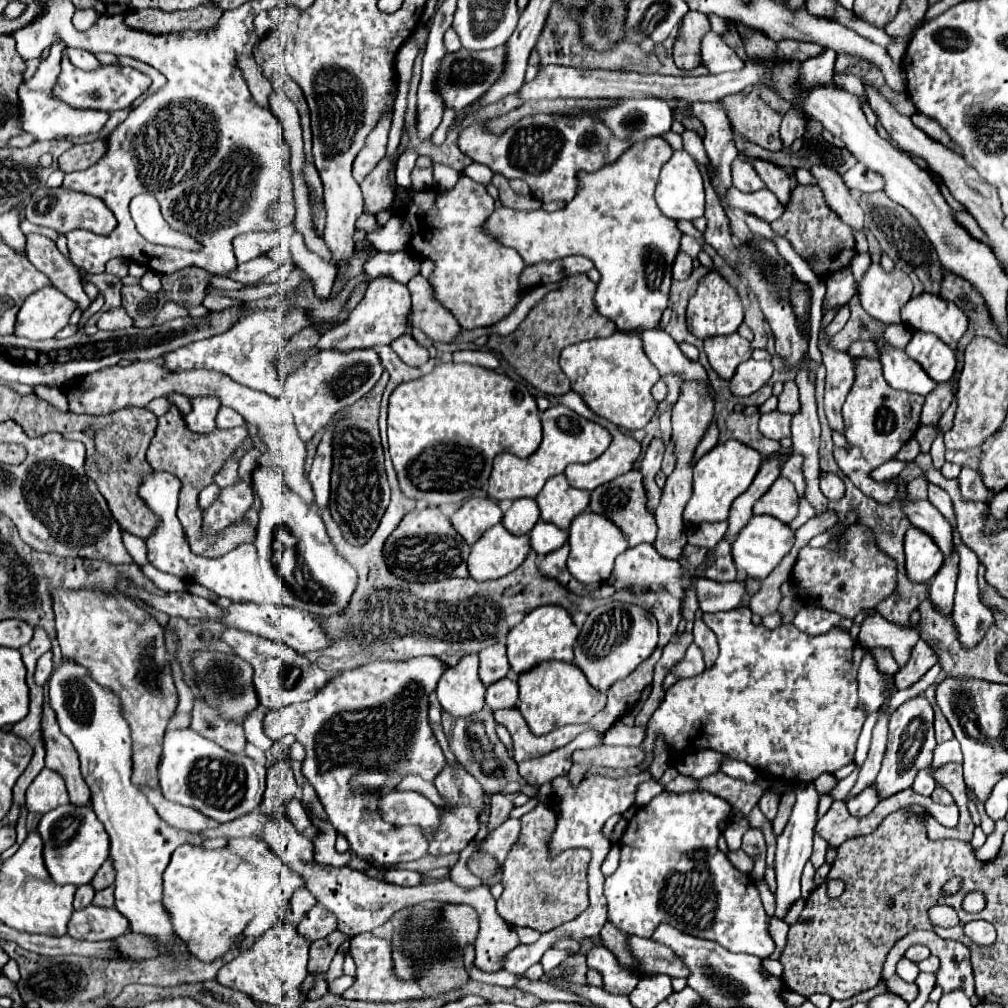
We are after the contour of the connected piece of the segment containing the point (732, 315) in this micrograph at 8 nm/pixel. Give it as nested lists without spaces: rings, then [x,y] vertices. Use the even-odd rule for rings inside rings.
[[[709,270],[699,282],[695,294],[689,298],[689,306],[687,306],[689,332],[697,338],[725,336],[737,332],[741,322],[743,322],[743,304],[737,290],[717,270]]]

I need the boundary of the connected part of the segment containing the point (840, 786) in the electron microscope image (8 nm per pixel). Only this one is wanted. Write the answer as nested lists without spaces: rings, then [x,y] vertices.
[[[854,770],[849,776],[838,782],[837,786],[829,792],[834,800],[844,800],[847,797],[858,778],[858,774],[859,770]]]

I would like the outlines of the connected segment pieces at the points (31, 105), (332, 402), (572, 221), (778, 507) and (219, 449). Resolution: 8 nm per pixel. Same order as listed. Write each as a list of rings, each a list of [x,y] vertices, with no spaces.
[[[57,40],[51,46],[51,54],[39,64],[35,76],[29,82],[23,82],[19,86],[19,98],[21,98],[21,120],[23,130],[33,134],[37,140],[51,140],[51,138],[63,138],[63,136],[83,136],[93,134],[103,128],[107,122],[107,114],[99,110],[75,110],[67,106],[65,102],[59,102],[59,98],[51,96],[51,90],[57,82],[59,70],[61,70],[61,58],[65,52],[65,42]]]
[[[373,348],[351,350],[343,354],[335,350],[321,350],[309,356],[285,380],[285,396],[289,400],[295,426],[299,430],[299,438],[303,438],[303,442],[309,444],[313,436],[323,426],[327,426],[333,414],[341,412],[343,408],[363,398],[377,384],[381,374],[383,374],[383,364],[379,362],[379,354]]]
[[[647,138],[645,142],[637,142],[631,146],[619,162],[613,162],[597,172],[583,172],[579,174],[579,192],[575,200],[571,200],[563,210],[545,212],[545,210],[511,210],[511,208],[497,208],[491,218],[487,220],[487,230],[493,234],[503,246],[515,248],[527,266],[537,262],[551,262],[565,256],[585,256],[589,258],[601,274],[595,292],[595,308],[605,318],[611,318],[617,330],[653,330],[663,310],[669,302],[669,286],[671,286],[671,266],[675,254],[679,252],[681,232],[675,220],[667,218],[655,198],[655,186],[659,180],[661,166],[671,158],[673,150],[663,138]]]
[[[777,478],[773,486],[755,502],[753,514],[769,514],[785,524],[791,524],[791,520],[797,516],[797,508],[799,496],[793,482],[787,478]]]
[[[171,406],[171,410],[159,418],[157,432],[155,432],[155,436],[149,444],[149,450],[147,450],[147,462],[151,464],[153,470],[171,472],[181,480],[183,486],[181,486],[181,494],[179,494],[177,518],[181,520],[181,526],[183,526],[185,536],[191,544],[191,550],[199,556],[217,558],[217,556],[231,552],[233,548],[237,548],[241,544],[255,540],[255,528],[251,526],[251,522],[247,518],[243,518],[243,522],[235,522],[235,526],[231,526],[231,530],[221,530],[219,534],[213,534],[213,536],[203,534],[203,508],[199,506],[199,492],[205,486],[213,484],[213,476],[223,468],[225,460],[231,458],[233,452],[243,446],[247,436],[249,436],[247,426],[239,426],[233,430],[219,430],[217,428],[209,436],[195,434],[185,426],[183,414],[177,410],[177,406]]]

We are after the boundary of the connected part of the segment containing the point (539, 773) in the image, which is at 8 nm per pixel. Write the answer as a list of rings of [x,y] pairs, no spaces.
[[[583,732],[579,738],[575,738],[573,742],[569,742],[567,746],[563,746],[563,748],[559,748],[555,752],[549,752],[545,756],[535,758],[535,760],[517,764],[519,766],[519,774],[523,774],[527,784],[543,786],[551,778],[557,778],[557,776],[563,776],[563,774],[569,772],[569,766],[573,764],[571,756],[573,756],[575,750],[591,748],[591,746],[597,746],[599,742],[601,742],[601,738],[597,738],[595,734]]]

